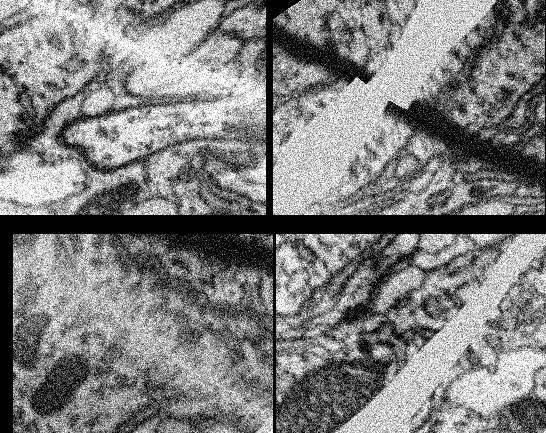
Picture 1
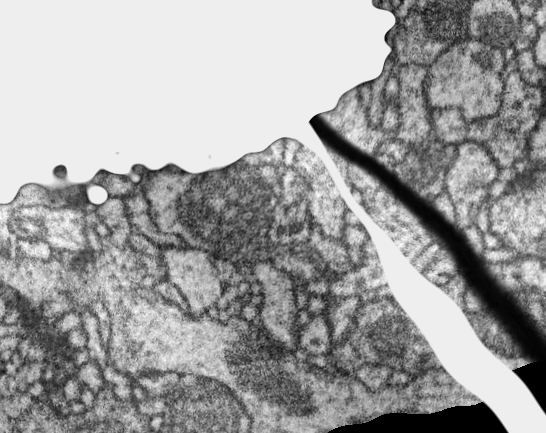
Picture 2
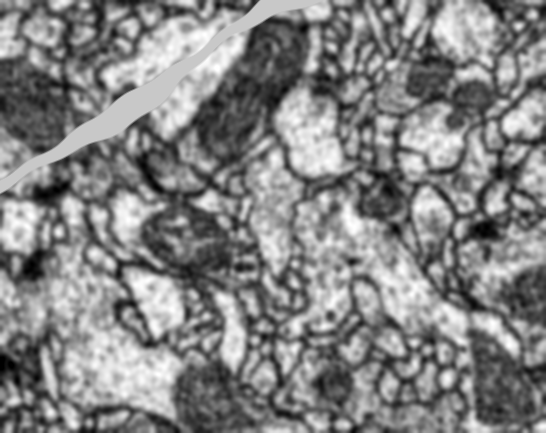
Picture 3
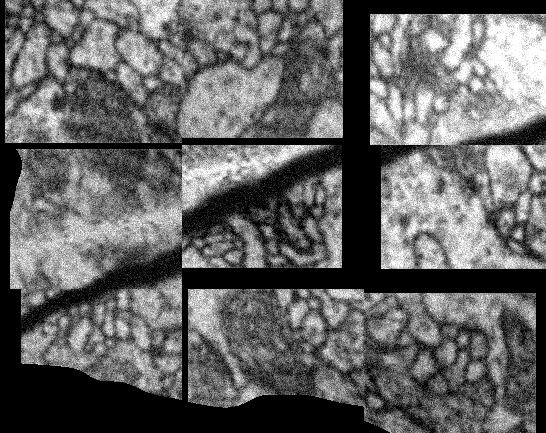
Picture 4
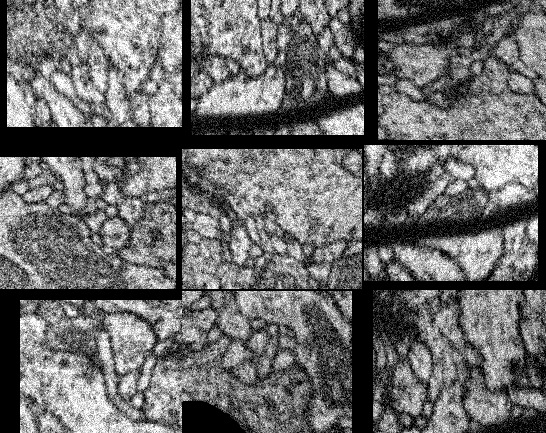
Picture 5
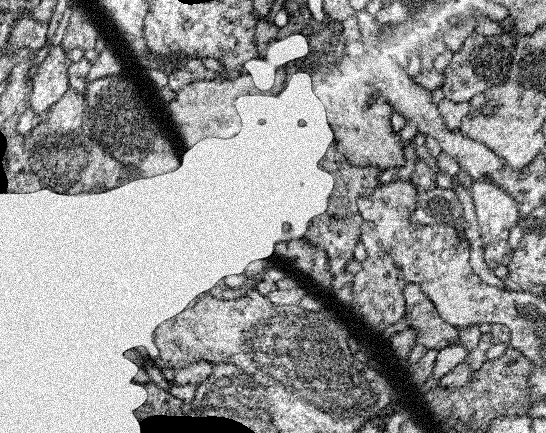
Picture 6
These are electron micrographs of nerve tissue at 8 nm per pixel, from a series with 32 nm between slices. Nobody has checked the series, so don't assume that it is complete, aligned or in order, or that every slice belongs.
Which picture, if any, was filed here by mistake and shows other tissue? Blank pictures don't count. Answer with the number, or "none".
1

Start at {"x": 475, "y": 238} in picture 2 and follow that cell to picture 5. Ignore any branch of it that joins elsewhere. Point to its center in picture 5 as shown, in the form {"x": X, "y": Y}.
{"x": 128, "y": 382}

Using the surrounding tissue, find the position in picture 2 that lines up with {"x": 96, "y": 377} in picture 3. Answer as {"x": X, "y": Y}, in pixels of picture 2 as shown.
{"x": 142, "y": 346}

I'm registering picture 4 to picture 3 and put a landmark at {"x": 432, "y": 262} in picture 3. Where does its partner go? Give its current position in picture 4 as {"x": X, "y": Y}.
{"x": 503, "y": 216}

